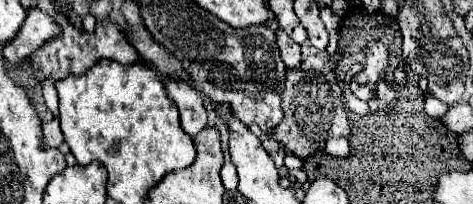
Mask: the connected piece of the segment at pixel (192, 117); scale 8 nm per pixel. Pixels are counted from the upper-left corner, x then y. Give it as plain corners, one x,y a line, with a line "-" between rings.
167,79
165,87
169,91
169,97
175,101
179,109
183,131
195,137
207,125
207,111
203,105
203,97
187,83
181,83
175,79

